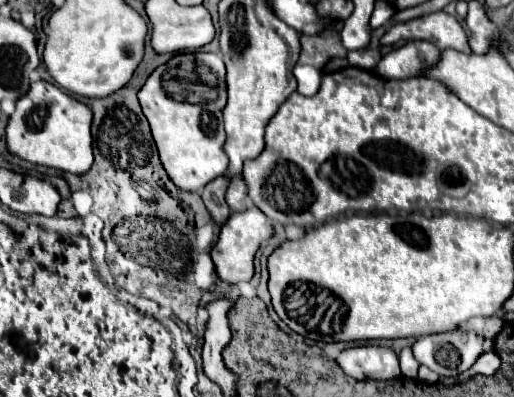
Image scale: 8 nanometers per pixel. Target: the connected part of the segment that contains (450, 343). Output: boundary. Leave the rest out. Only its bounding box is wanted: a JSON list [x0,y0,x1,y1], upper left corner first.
[413,331,485,377]

